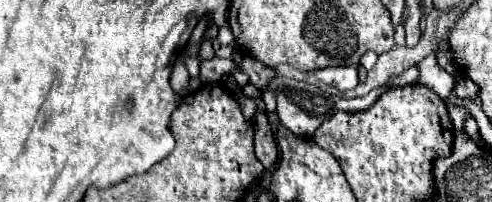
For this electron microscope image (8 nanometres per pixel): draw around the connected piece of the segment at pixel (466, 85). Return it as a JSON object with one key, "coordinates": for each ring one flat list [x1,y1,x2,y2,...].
{"coordinates":[[456,76,454,94,458,94,460,98,476,98,476,84,472,80,468,80,466,76,462,76,462,78]]}

